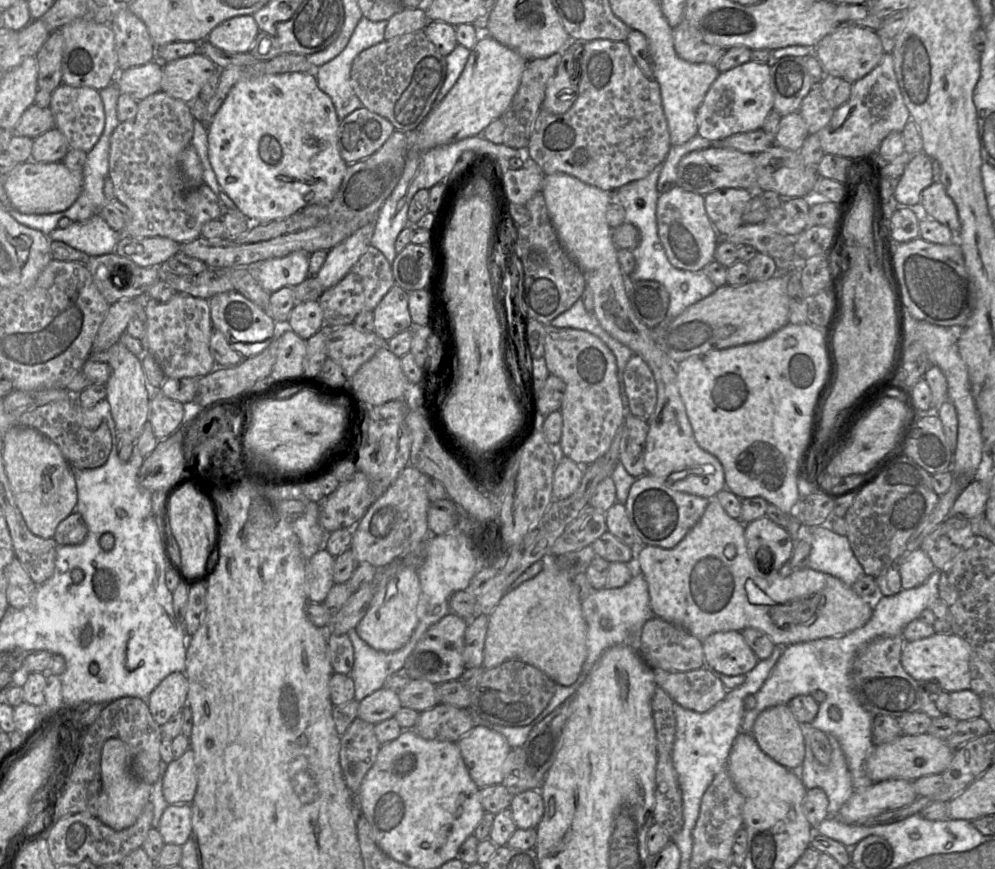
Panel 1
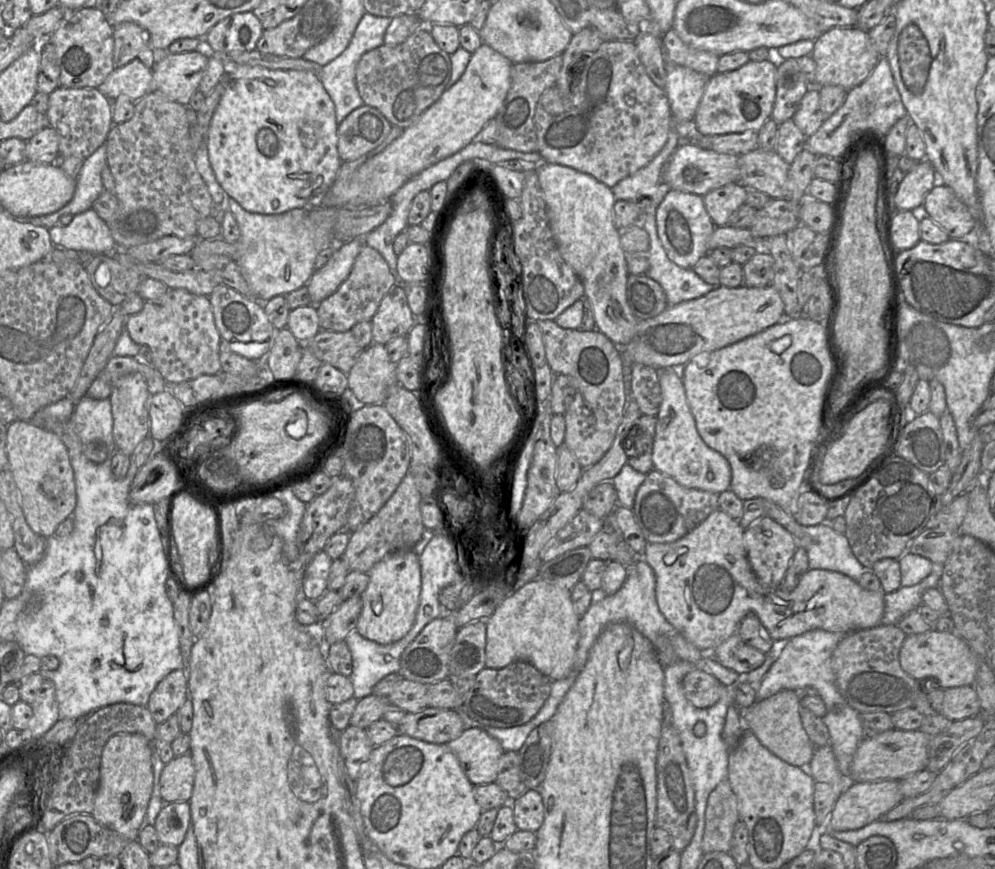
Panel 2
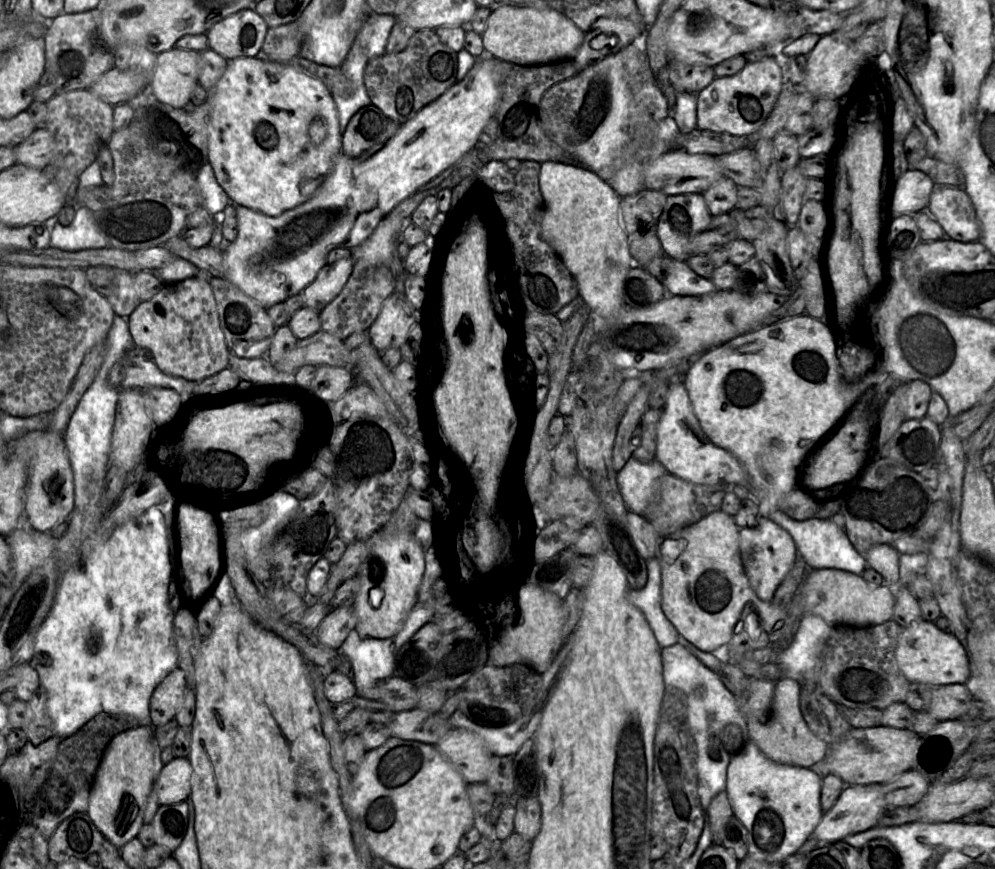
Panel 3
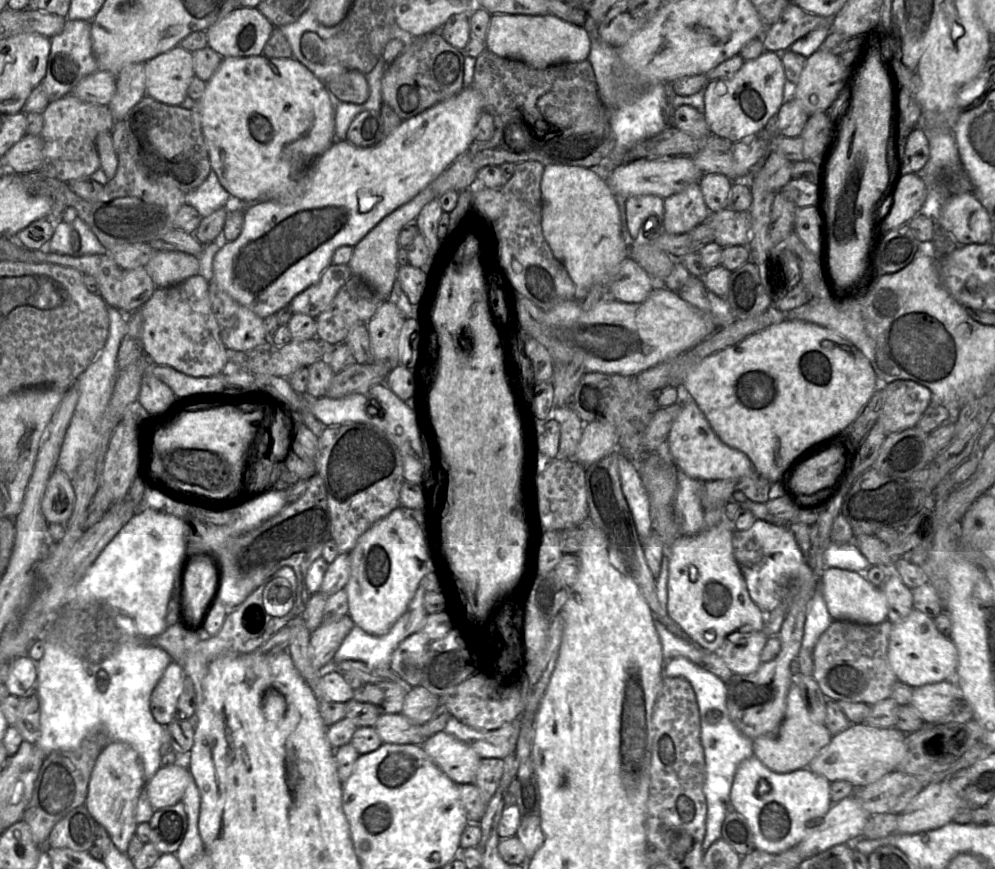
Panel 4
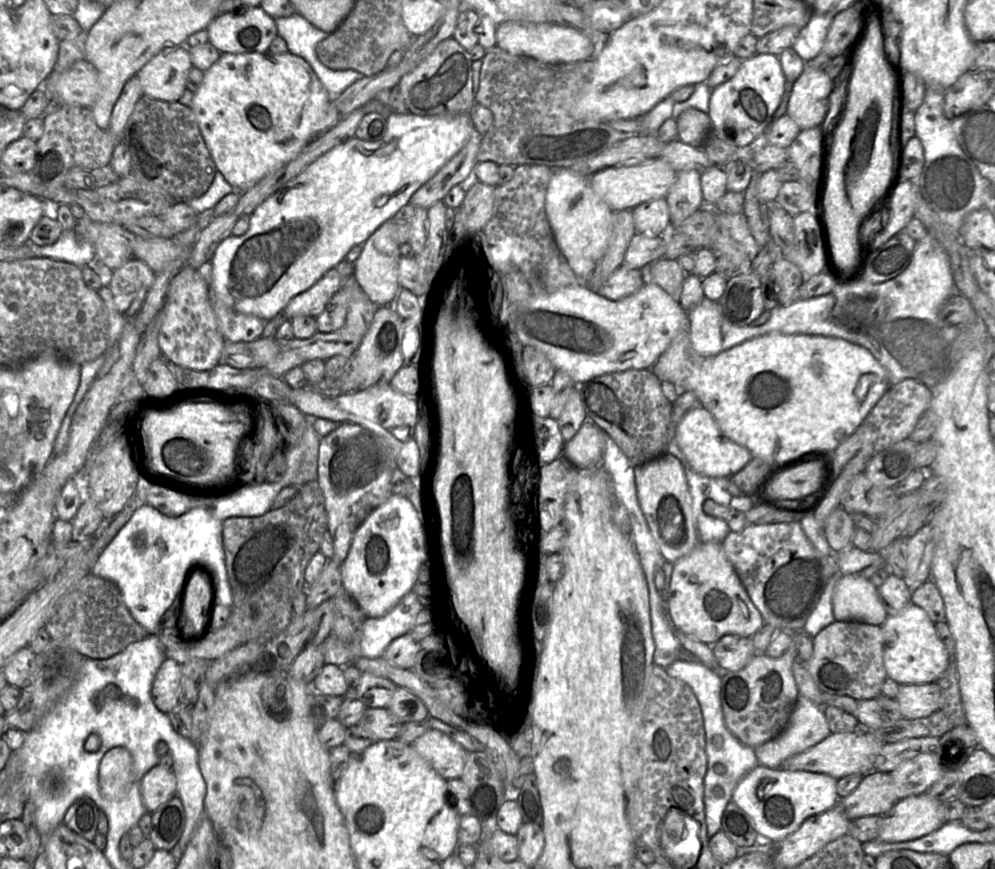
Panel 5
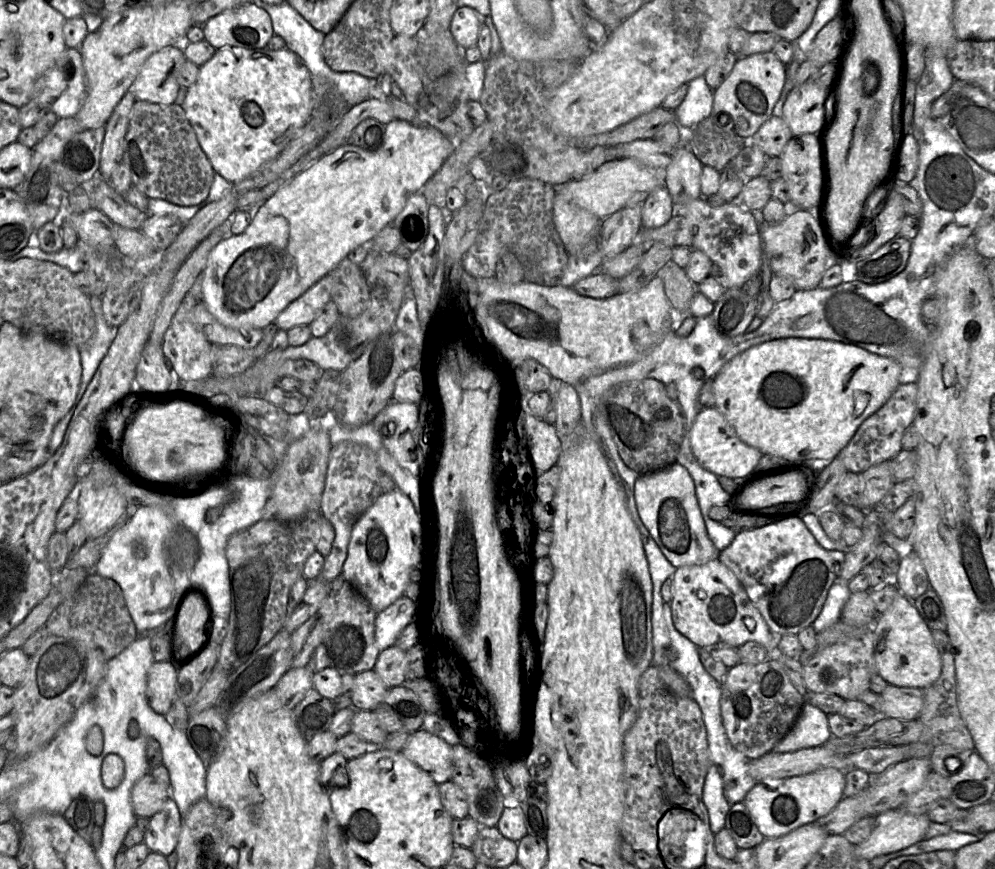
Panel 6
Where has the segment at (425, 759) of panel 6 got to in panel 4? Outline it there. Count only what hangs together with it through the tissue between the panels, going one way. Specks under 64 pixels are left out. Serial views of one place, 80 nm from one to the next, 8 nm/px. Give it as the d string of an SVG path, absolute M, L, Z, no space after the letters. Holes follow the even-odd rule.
M445 731L430 736L421 746L453 782L474 783L482 758L470 746Z

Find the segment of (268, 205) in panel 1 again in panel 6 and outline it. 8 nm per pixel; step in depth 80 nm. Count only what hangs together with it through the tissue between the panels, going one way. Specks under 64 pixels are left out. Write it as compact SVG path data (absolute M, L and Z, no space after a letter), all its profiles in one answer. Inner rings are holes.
M224 47L216 49L212 58L199 66L198 78L194 84L187 88L184 103L180 106L184 109L187 119L196 133L198 142L214 171L231 184L234 184L248 177L270 160L276 158L309 121L314 112L313 78L302 59L288 48L270 50L267 47L261 49Z

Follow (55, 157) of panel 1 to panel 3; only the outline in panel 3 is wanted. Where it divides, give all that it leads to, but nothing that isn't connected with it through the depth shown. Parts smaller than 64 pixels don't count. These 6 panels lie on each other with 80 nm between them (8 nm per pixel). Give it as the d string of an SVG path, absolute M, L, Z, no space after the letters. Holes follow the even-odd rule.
M38 127L25 141L15 147L16 163L38 170L50 165L55 141L50 131Z

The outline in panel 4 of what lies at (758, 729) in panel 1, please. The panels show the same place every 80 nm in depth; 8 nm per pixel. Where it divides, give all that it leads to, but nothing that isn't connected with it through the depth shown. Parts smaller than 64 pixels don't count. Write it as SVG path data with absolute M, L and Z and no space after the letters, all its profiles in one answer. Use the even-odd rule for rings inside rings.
M791 684L786 698L786 712L777 732L771 736L760 736L753 739L754 755L770 770L777 773L788 773L808 767L811 760L820 750L829 744L832 735L825 726L814 722L803 703L800 689Z

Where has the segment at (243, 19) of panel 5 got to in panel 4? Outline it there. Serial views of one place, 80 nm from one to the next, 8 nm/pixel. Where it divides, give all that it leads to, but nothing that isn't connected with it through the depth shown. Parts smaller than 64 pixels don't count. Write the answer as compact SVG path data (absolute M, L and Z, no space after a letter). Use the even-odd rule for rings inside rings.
M237 7L206 30L207 44L222 58L261 55L273 29L256 7Z

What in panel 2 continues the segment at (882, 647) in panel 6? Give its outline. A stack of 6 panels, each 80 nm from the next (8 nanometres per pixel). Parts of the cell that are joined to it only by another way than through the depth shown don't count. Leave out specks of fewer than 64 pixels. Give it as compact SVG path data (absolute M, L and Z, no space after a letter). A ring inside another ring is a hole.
M932 629L906 636L899 653L901 668L916 680L935 680L939 688L972 686L976 679L978 658L968 644L956 633Z

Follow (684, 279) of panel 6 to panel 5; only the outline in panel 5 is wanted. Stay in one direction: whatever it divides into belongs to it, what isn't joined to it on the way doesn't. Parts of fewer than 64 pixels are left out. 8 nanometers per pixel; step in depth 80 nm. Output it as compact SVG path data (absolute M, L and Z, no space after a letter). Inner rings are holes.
M660 258L650 262L641 270L646 281L654 282L674 300L680 300L683 281L687 273L680 266L678 260Z

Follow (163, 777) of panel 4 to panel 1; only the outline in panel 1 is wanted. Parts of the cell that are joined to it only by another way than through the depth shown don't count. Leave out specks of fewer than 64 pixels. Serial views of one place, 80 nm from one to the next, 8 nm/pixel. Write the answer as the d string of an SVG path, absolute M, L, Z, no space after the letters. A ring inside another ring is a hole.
M188 749L180 758L172 760L163 778L163 796L168 805L192 803L198 785L195 754Z

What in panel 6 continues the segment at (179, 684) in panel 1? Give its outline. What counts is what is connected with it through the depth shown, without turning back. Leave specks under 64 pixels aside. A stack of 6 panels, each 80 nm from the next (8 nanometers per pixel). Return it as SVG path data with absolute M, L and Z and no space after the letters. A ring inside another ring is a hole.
M169 661L151 665L147 675L146 699L158 714L165 715L176 698L178 670Z

